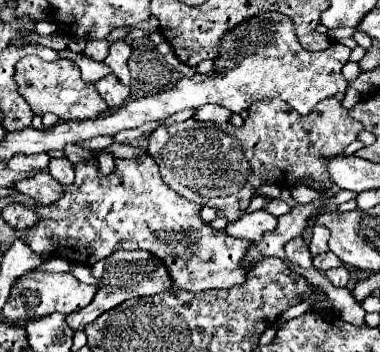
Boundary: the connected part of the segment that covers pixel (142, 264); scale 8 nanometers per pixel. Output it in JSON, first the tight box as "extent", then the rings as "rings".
{"extent":[66,250,172,330],"rings":[[[118,250],[112,256],[96,262],[92,266],[92,276],[100,278],[98,292],[86,308],[66,316],[66,322],[72,330],[84,330],[84,326],[90,324],[92,320],[96,320],[100,314],[104,314],[106,310],[110,310],[110,308],[114,308],[114,306],[130,300],[130,298],[152,296],[152,294],[162,292],[162,290],[166,292],[166,290],[170,290],[170,282],[172,282],[170,276],[168,276],[168,270],[164,268],[164,264],[160,264],[160,260],[156,260],[150,252],[144,252],[144,250],[136,250],[136,252]]]}

